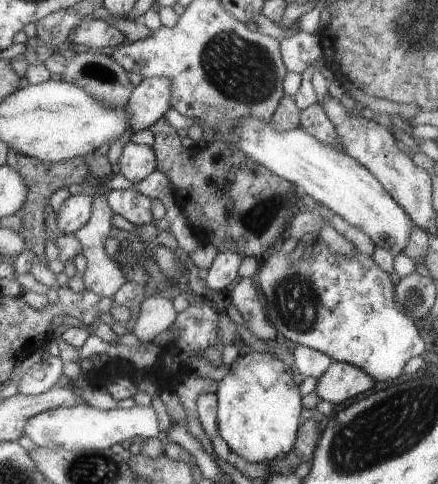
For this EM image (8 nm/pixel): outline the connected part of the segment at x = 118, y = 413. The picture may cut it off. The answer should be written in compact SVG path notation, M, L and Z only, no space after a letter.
M81 404L75 407L59 407L29 417L23 425L23 435L28 437L35 446L56 450L78 451L85 449L110 449L112 444L137 438L157 438L160 432L159 419L153 405L131 409L116 407L111 410L101 410Z

